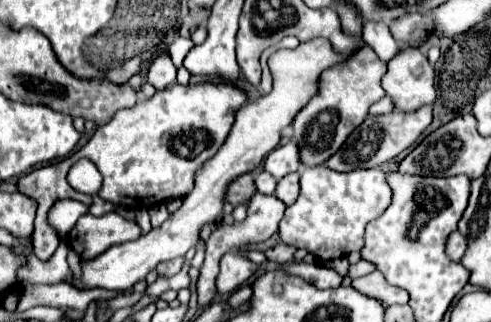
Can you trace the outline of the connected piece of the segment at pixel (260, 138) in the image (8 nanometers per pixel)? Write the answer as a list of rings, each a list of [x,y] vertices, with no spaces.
[[[313,39],[301,43],[297,49],[279,49],[269,57],[269,67],[273,73],[273,91],[269,95],[259,97],[253,103],[245,103],[233,123],[233,131],[229,133],[223,147],[217,151],[213,159],[209,159],[203,169],[195,177],[195,187],[189,195],[183,197],[183,207],[171,215],[161,227],[151,229],[147,235],[141,235],[135,241],[127,241],[103,251],[95,259],[81,259],[81,277],[71,277],[67,283],[87,291],[87,289],[107,289],[107,291],[121,291],[133,287],[137,281],[145,279],[145,275],[157,267],[157,263],[185,255],[191,247],[197,245],[201,225],[205,223],[219,223],[225,191],[227,185],[243,175],[251,173],[261,161],[279,145],[281,127],[291,125],[293,117],[301,107],[307,103],[311,95],[317,91],[317,81],[321,71],[329,69],[331,65],[347,59],[347,55],[339,55],[331,49],[327,39]]]

